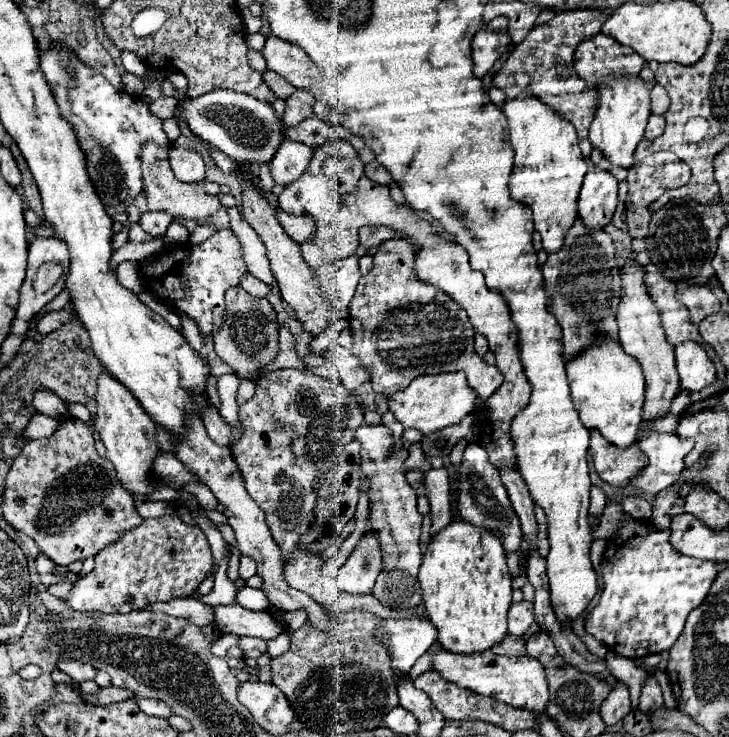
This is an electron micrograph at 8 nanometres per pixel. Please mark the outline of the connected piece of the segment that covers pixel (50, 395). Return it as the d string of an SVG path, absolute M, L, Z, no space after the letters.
M44 386L36 390L32 404L34 404L36 412L46 414L46 416L56 418L56 420L70 416L70 412L66 410L64 402L62 402L62 400L60 400L60 398L58 398L58 396L56 396L52 390L48 390L48 388L44 388Z

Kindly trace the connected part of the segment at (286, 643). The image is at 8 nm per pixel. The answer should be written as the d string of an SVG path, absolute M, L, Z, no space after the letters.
M284 630L280 636L276 636L272 642L268 642L268 654L272 658L284 654L290 648L290 630Z

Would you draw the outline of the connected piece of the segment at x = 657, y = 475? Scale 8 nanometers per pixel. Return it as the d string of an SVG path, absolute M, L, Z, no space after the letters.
M652 432L644 438L638 440L638 446L640 450L648 456L648 464L640 470L640 474L636 474L630 484L636 488L636 490L642 490L646 494L656 494L660 490L664 490L666 486L670 486L672 482L676 482L676 476L682 472L684 468L684 462L682 458L692 450L692 440L680 440L676 434L660 434L660 432Z

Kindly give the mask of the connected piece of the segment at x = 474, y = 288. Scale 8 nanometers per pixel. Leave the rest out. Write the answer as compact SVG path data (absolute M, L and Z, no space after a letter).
M340 138L338 140L326 140L322 146L314 148L314 156L310 160L310 166L306 168L306 172L296 182L284 186L282 194L278 196L278 202L280 202L280 208L284 212L288 212L288 214L294 214L294 216L308 214L308 216L312 216L312 220L316 222L316 230L312 234L312 242L318 248L322 248L328 256L334 256L334 258L352 256L356 252L356 248L358 248L358 228L360 226L384 226L384 228L390 228L396 234L402 234L402 238L416 248L414 250L414 274L416 274L416 278L426 282L426 284L430 284L430 286L436 286L436 288L444 290L458 306L462 306L468 312L468 318L470 318L474 330L488 338L490 352L494 352L494 356L496 356L496 366L504 374L504 384L498 388L498 392L494 392L490 396L490 400L484 402L484 408L488 404L490 422L486 424L486 416L484 416L484 422L482 422L482 428L480 428L480 432L482 432L480 434L480 444L486 448L492 464L500 466L502 462L508 462L508 464L516 466L516 456L512 452L512 444L510 444L510 436L508 436L508 422L512 420L512 416L516 412L520 412L520 406L524 406L528 402L530 384L528 384L528 380L524 376L524 368L520 368L520 358L516 356L516 326L510 320L508 304L504 302L504 298L498 292L488 290L488 286L484 284L482 272L476 272L476 270L470 268L466 250L460 244L456 244L456 242L444 240L436 232L436 228L428 220L422 220L410 206L396 204L392 200L392 196L390 196L388 186L382 186L382 184L372 182L370 178L366 178L364 164L360 162L358 152L352 148L350 142L340 140Z

